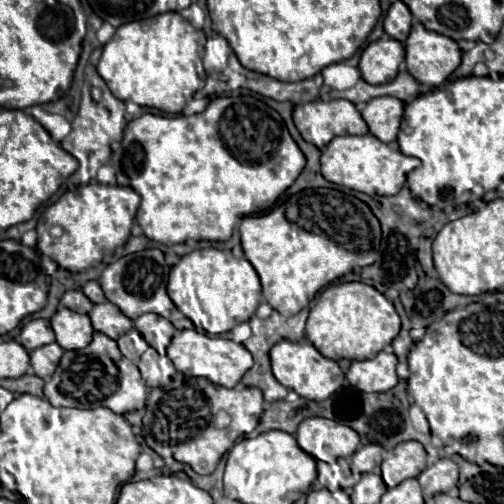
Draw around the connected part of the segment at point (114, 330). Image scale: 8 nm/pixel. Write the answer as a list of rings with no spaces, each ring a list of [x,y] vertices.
[[[103,302],[95,304],[89,312],[91,324],[97,332],[107,334],[109,338],[117,340],[121,334],[125,334],[129,328],[133,328],[133,320],[129,320],[115,304]]]

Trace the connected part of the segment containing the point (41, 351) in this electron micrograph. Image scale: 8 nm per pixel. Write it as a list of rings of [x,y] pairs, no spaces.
[[[57,342],[33,350],[33,352],[31,352],[31,368],[33,368],[33,372],[35,372],[39,378],[49,380],[51,374],[55,372],[55,368],[59,366],[61,354],[63,354],[63,348],[59,348]]]

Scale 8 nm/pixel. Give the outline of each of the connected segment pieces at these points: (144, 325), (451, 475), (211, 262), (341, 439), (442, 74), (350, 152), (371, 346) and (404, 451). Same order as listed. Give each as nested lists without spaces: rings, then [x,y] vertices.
[[[143,314],[135,320],[135,328],[141,332],[141,336],[147,340],[147,344],[151,348],[155,348],[161,356],[165,354],[165,348],[169,346],[171,338],[173,338],[173,324],[169,320],[165,320],[163,316],[157,314]]]
[[[449,458],[437,460],[433,466],[429,466],[421,476],[419,484],[423,488],[425,496],[435,496],[441,492],[449,492],[459,480],[459,470],[457,464]]]
[[[193,250],[181,256],[173,266],[167,284],[169,298],[175,306],[195,324],[197,330],[207,334],[223,334],[233,326],[247,322],[261,304],[261,284],[255,268],[247,258],[235,258],[231,250]]]
[[[313,416],[313,418],[305,418],[299,428],[297,428],[297,434],[295,434],[299,446],[311,454],[313,458],[317,460],[323,460],[323,462],[335,462],[337,458],[347,458],[351,456],[357,446],[359,446],[359,434],[353,430],[353,428],[347,428],[345,424],[339,424],[335,420],[327,420],[327,418],[319,418],[319,416]]]
[[[415,20],[405,42],[405,62],[415,80],[427,86],[441,86],[443,80],[459,66],[461,50],[455,40],[431,32]]]
[[[363,134],[363,136],[335,136],[321,152],[321,172],[323,178],[351,188],[365,192],[369,196],[391,196],[401,190],[405,184],[407,172],[417,168],[421,160],[409,158],[401,154],[399,150],[393,150],[385,142],[377,140],[373,134]]]
[[[341,282],[325,288],[309,312],[307,340],[331,360],[375,358],[399,334],[401,320],[395,306],[373,286],[363,282]]]
[[[415,440],[403,442],[387,452],[381,462],[381,472],[387,488],[395,488],[399,482],[419,476],[427,466],[425,458],[425,448]]]

